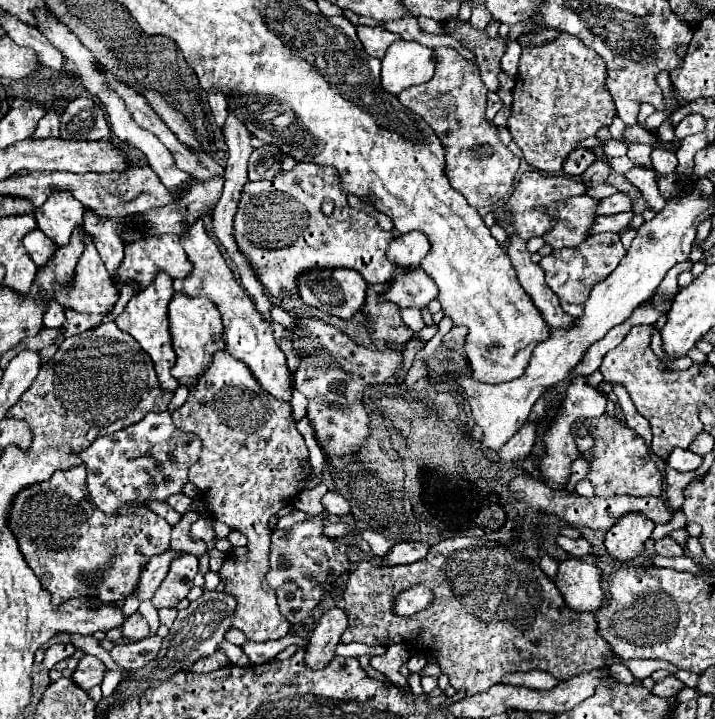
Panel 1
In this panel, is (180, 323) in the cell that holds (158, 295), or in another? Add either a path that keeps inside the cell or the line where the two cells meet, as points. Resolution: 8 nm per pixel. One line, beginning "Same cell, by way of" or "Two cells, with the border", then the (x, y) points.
Two cells, with the border (176, 292), (168, 309), (172, 345), (176, 354), (172, 375), (180, 385)

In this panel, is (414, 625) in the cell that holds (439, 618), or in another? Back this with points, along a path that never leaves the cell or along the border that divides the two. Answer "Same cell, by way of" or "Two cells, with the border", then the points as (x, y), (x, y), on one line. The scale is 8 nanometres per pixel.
Same cell, by way of (432, 618)

